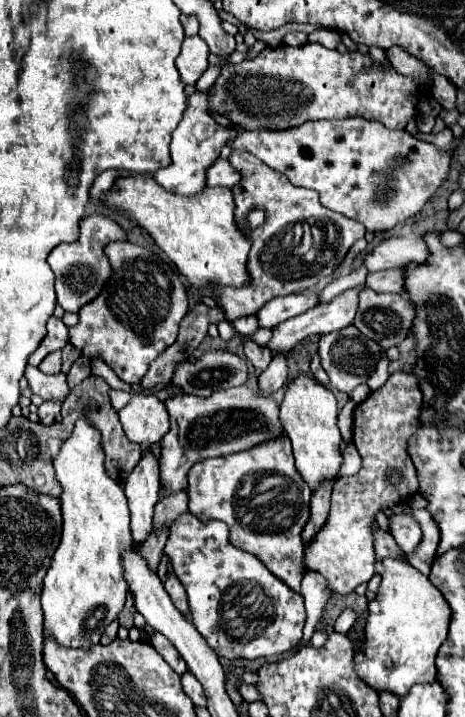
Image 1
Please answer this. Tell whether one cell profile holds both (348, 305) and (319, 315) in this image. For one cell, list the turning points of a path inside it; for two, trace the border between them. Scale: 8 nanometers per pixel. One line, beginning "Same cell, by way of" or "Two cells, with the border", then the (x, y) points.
Same cell, by way of (332, 308)

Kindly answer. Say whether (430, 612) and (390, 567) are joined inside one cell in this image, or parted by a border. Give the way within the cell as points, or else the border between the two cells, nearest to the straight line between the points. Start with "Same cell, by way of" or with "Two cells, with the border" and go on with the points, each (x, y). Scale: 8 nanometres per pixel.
Same cell, by way of (428, 612), (406, 574)

